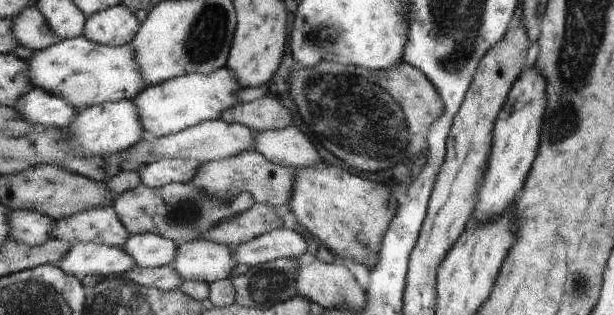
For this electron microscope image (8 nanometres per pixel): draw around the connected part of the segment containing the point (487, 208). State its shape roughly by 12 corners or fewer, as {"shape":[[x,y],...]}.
{"shape":[[518,77],[471,221],[499,217],[537,157],[545,77]]}

